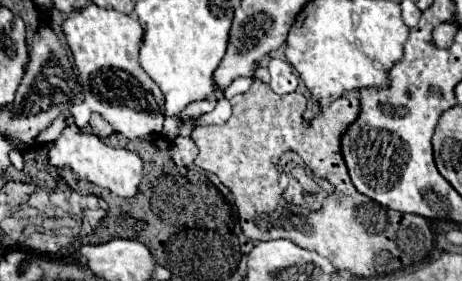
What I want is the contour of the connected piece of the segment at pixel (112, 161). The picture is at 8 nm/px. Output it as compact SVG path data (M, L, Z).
M68 119L68 127L56 139L54 147L48 153L48 163L54 167L70 167L74 173L94 185L106 187L120 197L134 197L142 179L142 159L140 157L116 157L116 151L108 151L108 147L96 137L80 133L72 119Z

